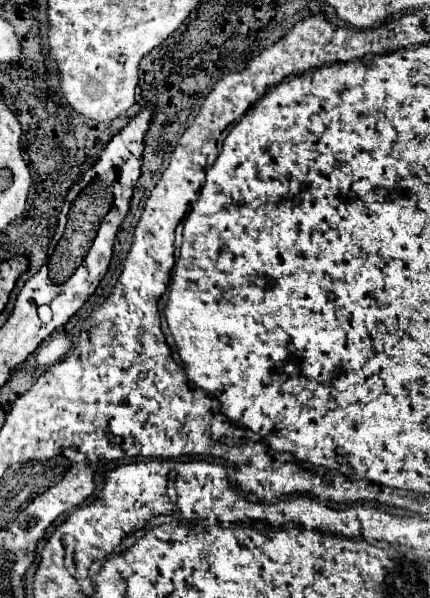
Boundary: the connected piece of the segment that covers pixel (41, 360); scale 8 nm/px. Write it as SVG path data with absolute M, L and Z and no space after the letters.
M65 335L52 337L46 346L39 349L36 361L41 366L51 366L67 356L73 342Z

